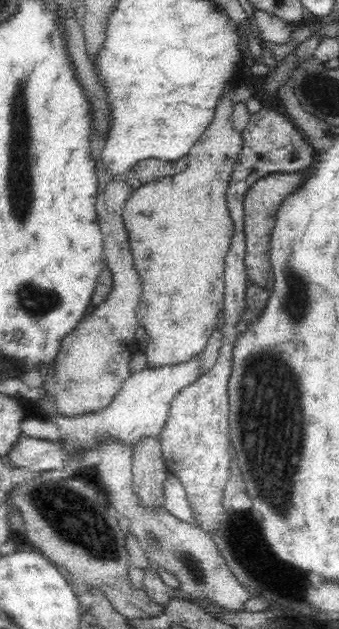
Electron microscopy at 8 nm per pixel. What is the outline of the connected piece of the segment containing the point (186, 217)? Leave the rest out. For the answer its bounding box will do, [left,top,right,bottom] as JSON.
[123,89,242,369]

